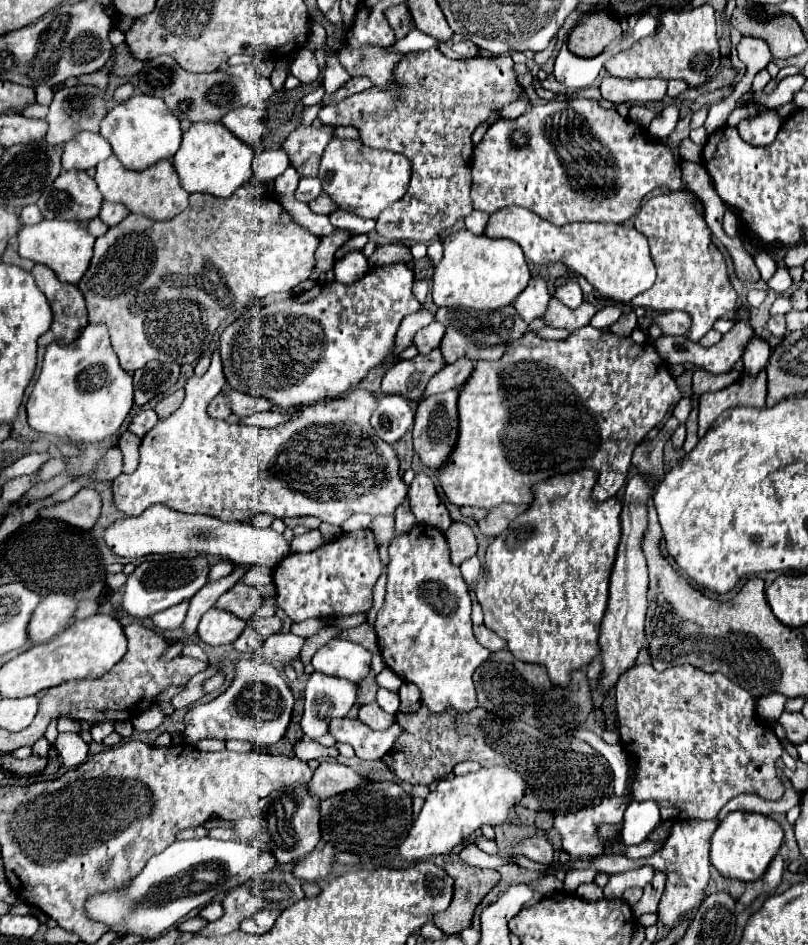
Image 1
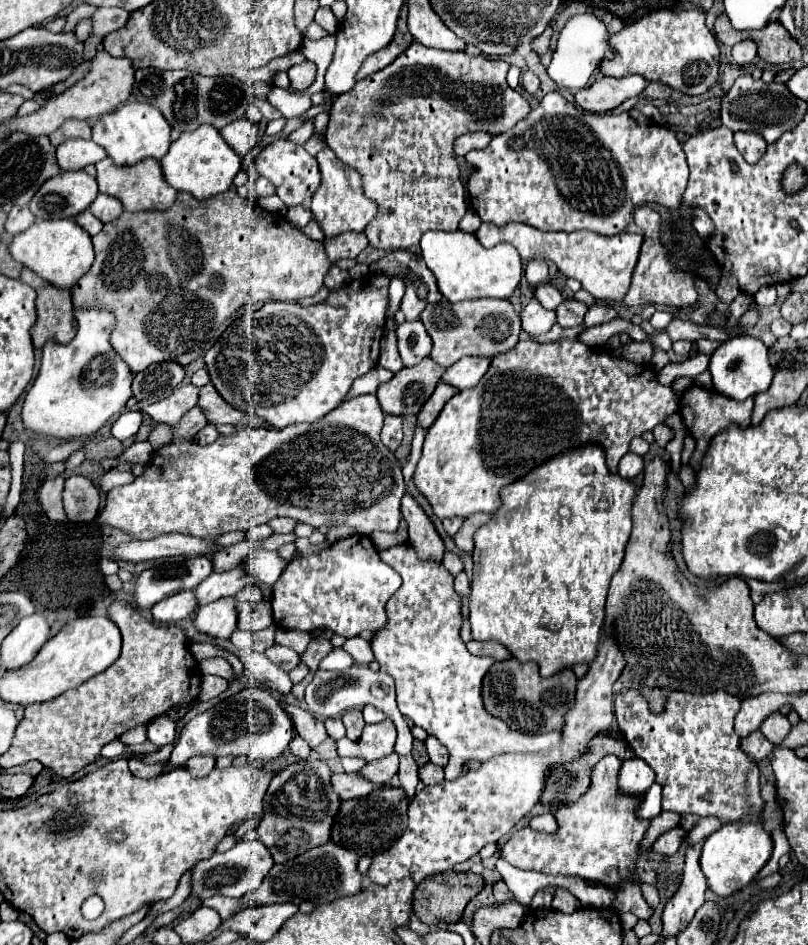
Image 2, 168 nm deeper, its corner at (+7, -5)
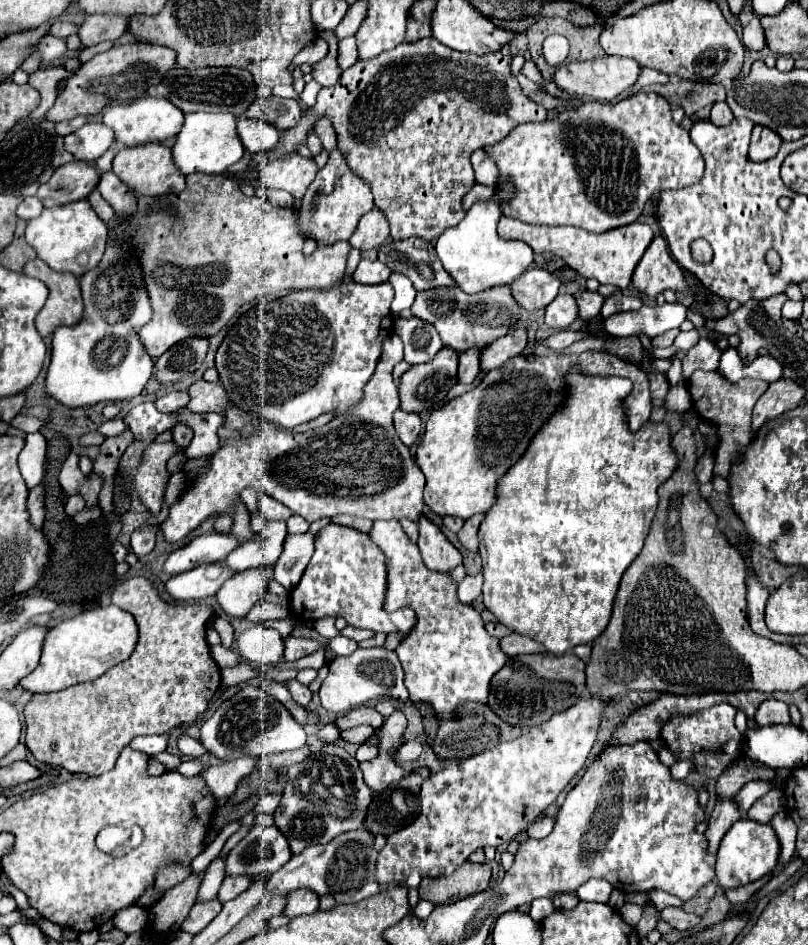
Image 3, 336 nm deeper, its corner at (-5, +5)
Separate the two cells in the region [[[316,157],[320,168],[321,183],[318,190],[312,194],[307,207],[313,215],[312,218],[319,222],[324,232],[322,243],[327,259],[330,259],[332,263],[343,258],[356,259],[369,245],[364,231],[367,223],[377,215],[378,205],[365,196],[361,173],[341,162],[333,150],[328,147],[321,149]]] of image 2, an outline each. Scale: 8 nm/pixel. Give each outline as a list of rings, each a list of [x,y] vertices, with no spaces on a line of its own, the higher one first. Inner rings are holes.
[[[330,148],[321,149],[317,155],[319,163],[321,183],[318,190],[307,203],[313,219],[319,222],[324,237],[335,237],[337,234],[347,232],[364,232],[367,223],[375,218],[378,212],[378,205],[367,198],[364,193],[361,173],[341,162],[337,154]]]
[[[347,232],[335,237],[324,237],[322,240],[327,259],[336,263],[343,258],[357,258],[368,247],[369,241],[364,232]]]

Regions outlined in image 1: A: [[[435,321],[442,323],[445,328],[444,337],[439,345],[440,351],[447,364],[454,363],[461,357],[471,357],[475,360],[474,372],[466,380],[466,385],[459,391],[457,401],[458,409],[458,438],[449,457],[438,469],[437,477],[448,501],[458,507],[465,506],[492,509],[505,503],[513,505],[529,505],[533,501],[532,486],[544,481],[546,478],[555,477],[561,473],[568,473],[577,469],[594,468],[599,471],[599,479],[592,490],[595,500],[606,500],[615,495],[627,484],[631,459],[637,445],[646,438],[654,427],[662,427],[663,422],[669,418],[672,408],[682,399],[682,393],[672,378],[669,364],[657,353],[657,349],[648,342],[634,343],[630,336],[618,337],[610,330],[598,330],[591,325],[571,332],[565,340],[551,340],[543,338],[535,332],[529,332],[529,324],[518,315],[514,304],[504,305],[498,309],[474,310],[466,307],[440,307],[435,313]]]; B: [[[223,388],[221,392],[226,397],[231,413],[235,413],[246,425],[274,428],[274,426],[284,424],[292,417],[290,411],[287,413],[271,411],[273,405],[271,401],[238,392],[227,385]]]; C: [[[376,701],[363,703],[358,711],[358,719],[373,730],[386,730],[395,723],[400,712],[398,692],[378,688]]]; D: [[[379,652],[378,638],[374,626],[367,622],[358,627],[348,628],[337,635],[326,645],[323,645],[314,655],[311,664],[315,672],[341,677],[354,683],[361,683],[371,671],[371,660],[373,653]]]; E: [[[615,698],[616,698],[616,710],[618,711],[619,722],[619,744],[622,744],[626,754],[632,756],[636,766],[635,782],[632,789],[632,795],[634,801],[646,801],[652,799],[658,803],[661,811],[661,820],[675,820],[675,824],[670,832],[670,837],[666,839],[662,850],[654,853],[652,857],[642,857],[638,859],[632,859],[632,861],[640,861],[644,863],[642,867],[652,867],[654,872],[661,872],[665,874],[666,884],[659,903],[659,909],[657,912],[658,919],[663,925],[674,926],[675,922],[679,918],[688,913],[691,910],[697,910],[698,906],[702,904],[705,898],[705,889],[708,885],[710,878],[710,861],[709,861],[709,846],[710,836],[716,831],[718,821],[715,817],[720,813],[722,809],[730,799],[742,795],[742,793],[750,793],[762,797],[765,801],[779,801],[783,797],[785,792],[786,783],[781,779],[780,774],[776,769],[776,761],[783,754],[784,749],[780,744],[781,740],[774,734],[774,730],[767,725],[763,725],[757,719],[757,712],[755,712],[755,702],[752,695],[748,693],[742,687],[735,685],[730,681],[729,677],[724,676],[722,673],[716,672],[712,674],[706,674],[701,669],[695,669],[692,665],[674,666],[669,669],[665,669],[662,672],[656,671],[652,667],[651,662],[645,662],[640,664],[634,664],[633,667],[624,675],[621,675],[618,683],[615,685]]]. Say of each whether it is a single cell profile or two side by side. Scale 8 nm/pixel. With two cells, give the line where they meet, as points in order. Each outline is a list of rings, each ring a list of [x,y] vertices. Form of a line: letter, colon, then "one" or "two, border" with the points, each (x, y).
A: two, border (529, 332), (512, 340), (500, 356), (494, 359), (478, 359), (476, 361)
B: two, border (269, 410), (255, 412), (241, 418)
C: two, border (375, 701), (380, 708), (393, 717)
D: two, border (337, 638), (343, 637), (358, 642), (365, 646), (372, 654)
E: two, border (714, 819), (683, 819), (676, 821)

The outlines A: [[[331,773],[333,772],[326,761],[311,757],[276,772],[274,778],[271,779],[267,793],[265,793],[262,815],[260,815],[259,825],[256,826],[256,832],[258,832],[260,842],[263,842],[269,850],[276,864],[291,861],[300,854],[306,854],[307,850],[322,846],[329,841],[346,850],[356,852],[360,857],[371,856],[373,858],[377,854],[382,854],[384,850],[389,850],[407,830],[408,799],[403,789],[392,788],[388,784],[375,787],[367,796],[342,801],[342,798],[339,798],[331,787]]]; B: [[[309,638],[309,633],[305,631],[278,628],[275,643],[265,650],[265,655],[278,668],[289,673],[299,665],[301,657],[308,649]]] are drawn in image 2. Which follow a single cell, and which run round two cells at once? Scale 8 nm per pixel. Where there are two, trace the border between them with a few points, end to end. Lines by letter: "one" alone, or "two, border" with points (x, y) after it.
A: two, border (341, 800), (330, 827), (330, 840)
B: two, border (275, 643), (284, 644), (292, 648), (300, 657)

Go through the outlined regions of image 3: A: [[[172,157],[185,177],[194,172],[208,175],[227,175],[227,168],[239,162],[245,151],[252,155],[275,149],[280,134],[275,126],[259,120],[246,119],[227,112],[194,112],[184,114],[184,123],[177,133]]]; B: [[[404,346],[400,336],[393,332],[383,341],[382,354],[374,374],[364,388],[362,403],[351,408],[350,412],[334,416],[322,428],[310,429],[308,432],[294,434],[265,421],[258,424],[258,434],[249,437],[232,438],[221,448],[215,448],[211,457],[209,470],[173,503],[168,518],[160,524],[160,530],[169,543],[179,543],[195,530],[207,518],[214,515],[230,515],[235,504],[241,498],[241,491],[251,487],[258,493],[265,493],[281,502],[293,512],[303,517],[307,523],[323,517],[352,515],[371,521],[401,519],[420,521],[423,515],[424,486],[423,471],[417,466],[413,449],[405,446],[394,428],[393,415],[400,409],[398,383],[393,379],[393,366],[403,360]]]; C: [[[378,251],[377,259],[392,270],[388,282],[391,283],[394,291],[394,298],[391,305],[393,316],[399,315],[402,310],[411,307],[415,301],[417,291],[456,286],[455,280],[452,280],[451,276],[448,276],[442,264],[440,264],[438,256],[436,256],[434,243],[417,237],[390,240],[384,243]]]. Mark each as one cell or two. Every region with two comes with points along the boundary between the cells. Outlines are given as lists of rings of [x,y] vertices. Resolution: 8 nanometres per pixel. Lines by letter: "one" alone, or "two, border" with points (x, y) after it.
A: two, border (238, 117), (235, 126), (236, 132), (245, 150)
B: one
C: two, border (392, 272), (398, 271), (402, 273), (416, 291)

